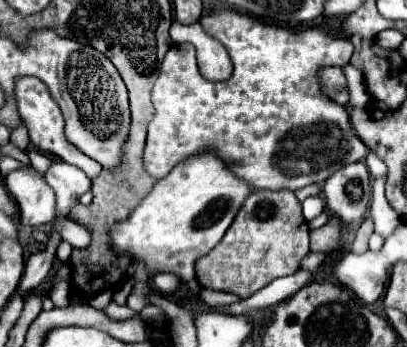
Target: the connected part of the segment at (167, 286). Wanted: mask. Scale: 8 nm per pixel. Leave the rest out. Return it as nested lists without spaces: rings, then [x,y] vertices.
[[[157,273],[151,281],[161,295],[171,295],[181,287],[181,279],[175,273]]]

